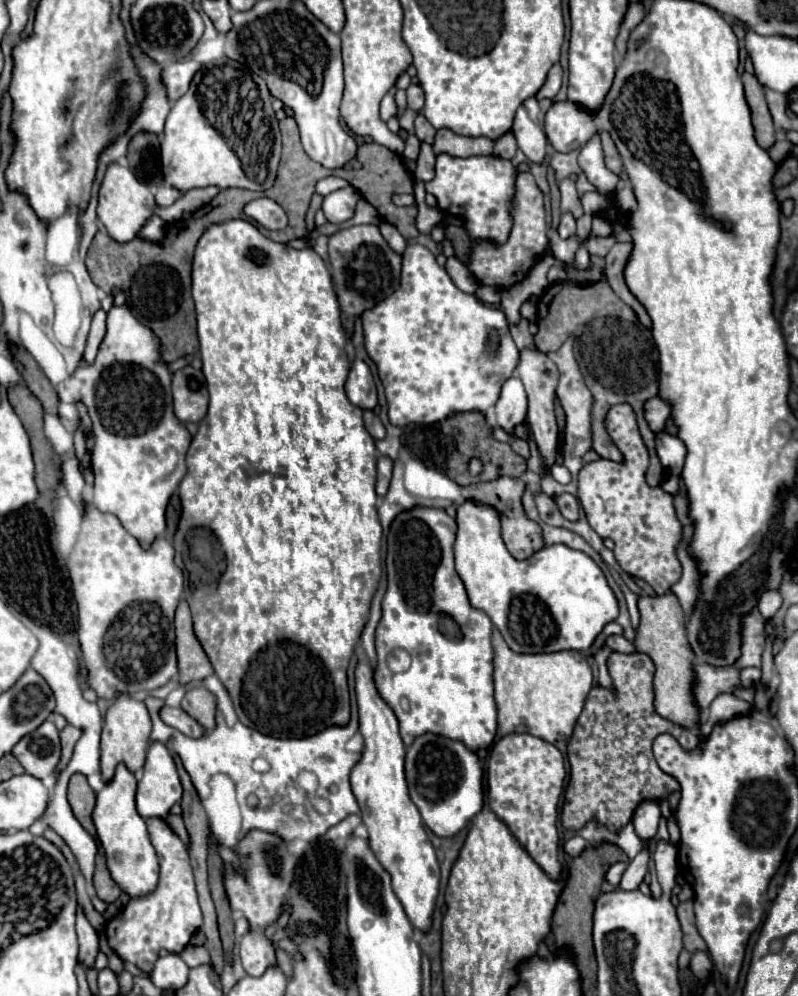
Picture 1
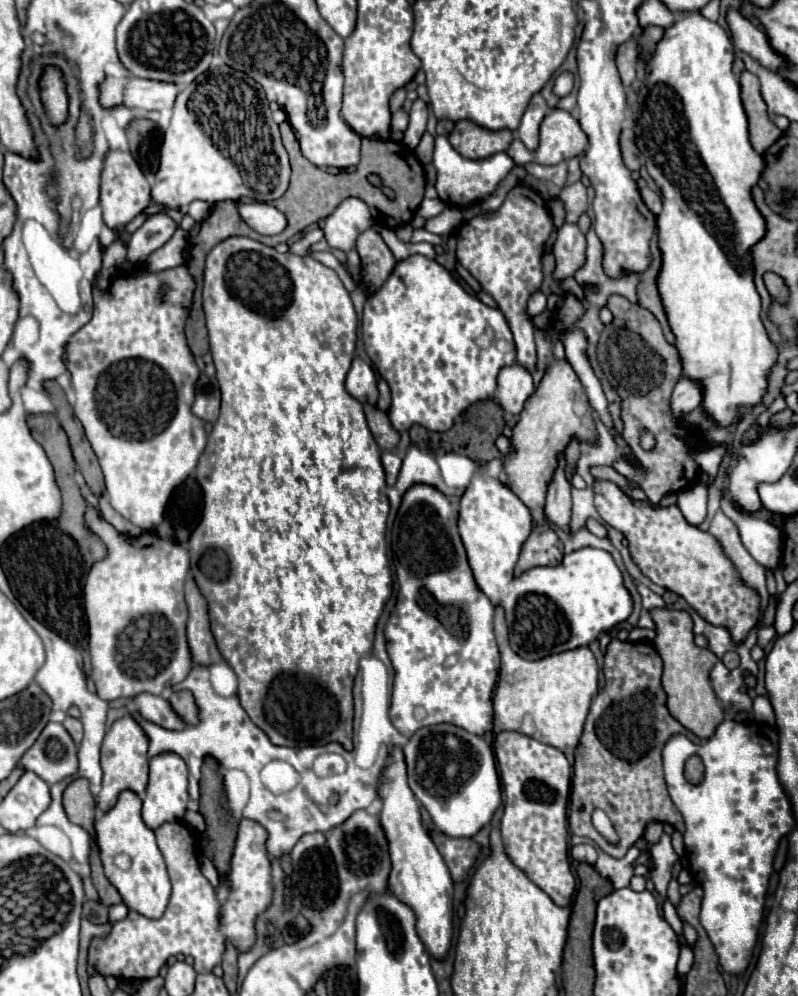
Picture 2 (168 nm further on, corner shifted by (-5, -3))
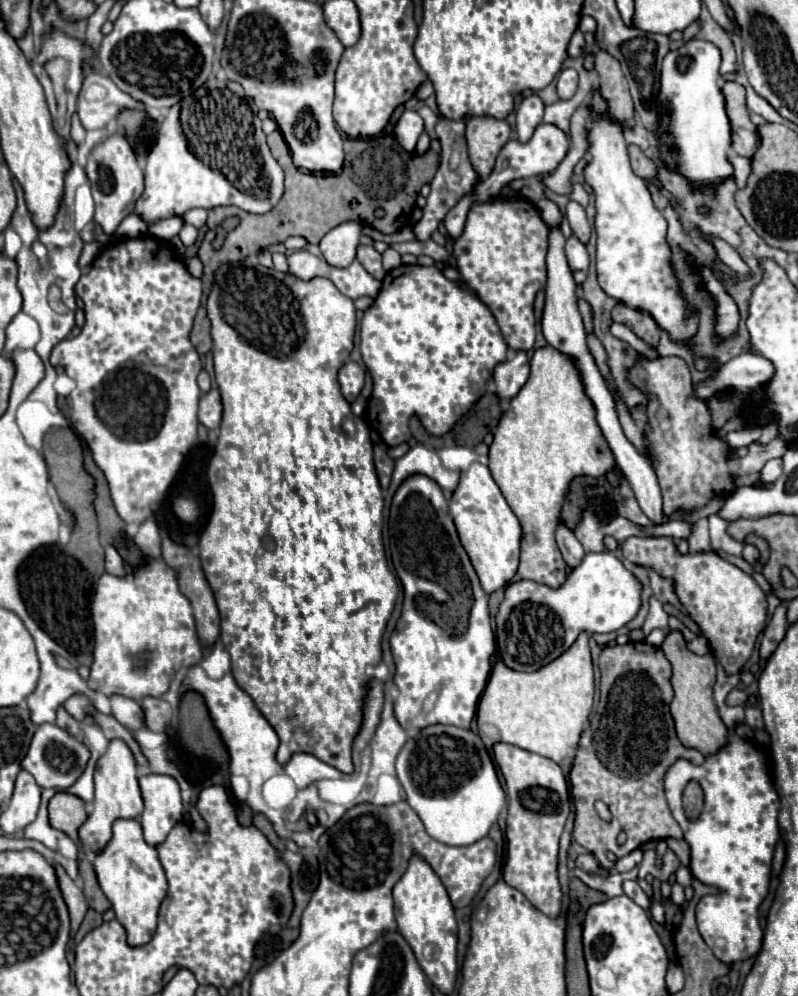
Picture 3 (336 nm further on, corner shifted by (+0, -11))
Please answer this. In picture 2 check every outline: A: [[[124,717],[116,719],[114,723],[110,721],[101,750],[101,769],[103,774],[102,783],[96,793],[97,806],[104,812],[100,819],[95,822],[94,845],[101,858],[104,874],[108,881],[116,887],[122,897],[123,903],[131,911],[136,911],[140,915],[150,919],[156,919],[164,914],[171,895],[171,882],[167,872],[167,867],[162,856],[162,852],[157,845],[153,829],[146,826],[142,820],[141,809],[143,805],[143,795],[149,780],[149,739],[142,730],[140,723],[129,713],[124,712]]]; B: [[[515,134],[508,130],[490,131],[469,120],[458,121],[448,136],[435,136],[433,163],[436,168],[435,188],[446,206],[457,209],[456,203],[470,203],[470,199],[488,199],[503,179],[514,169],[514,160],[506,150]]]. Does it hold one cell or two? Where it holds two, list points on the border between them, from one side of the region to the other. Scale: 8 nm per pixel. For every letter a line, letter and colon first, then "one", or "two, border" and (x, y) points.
A: two, border (141, 797), (133, 790), (125, 789), (117, 796), (113, 805), (104, 812)
B: two, border (447, 136), (447, 140), (466, 158), (483, 158), (500, 151), (505, 152)

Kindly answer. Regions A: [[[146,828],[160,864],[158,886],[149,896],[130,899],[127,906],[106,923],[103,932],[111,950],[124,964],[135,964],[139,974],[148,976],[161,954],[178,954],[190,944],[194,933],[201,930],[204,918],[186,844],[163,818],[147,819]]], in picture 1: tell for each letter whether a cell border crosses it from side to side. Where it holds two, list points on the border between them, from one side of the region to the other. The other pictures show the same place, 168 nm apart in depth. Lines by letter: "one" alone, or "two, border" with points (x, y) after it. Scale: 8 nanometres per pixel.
A: one

